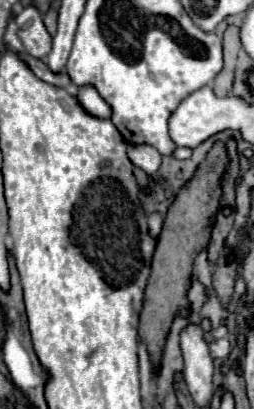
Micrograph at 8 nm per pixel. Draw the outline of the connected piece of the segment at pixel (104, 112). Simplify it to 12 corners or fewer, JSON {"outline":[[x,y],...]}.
{"outline":[[93,85],[79,87],[81,107],[97,117],[111,119],[111,107]]}

